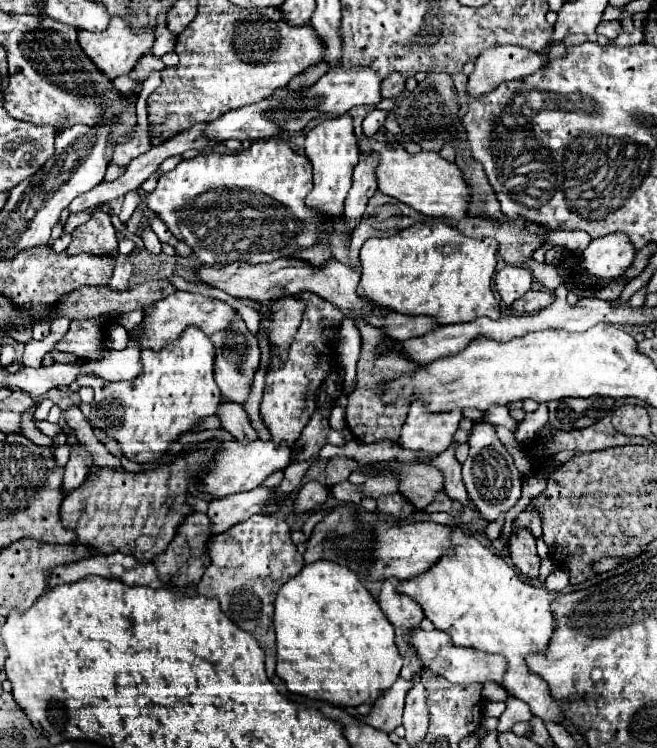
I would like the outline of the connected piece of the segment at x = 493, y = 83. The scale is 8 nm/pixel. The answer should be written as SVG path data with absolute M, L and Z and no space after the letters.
M497 46L489 48L475 60L475 70L467 82L467 94L481 98L495 90L501 82L521 80L545 64L543 54L529 52L517 46Z

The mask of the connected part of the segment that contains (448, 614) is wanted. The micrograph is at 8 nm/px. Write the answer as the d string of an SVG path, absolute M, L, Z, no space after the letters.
M453 528L451 538L451 548L443 552L427 572L401 580L397 592L411 596L423 608L425 618L453 638L453 644L505 656L509 670L503 678L503 688L527 702L535 716L559 722L563 718L563 704L549 696L547 684L539 680L539 676L529 674L525 664L527 654L547 648L553 632L551 602L557 592L549 592L543 586L533 586L519 578L501 556L465 530Z

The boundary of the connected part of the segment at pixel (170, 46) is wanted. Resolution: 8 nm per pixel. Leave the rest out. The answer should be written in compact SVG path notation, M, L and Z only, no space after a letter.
M167 10L159 12L157 16L157 36L155 36L155 54L163 56L163 54L175 50L176 37L167 30Z

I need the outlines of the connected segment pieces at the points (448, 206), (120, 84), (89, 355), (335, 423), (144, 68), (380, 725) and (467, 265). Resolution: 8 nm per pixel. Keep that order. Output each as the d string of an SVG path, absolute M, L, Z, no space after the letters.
M377 132L371 138L363 136L359 142L359 150L361 150L361 154L377 152L375 172L377 172L377 190L381 194L397 198L403 204L415 208L417 212L421 212L425 216L433 216L433 218L447 216L453 222L467 216L465 208L469 204L469 194L465 188L465 180L461 180L461 170L457 170L457 164L443 160L437 152L409 154L403 150L403 146L389 140L385 132Z
M119 76L119 78L113 80L113 88L119 94L127 94L131 88L137 88L137 84L129 76Z
M93 320L71 322L69 332L55 344L57 352L69 352L75 354L79 360L97 360L103 356L103 328L101 324Z
M335 406L329 422L331 422L331 428L337 428L337 430L345 428L345 406Z
M147 50L141 58L139 58L139 62L135 64L135 68L133 68L133 72L129 74L139 86L143 86L143 82L149 78L149 74L151 72L157 72L157 70L163 70L165 68L165 64L163 64L163 60L161 58L155 58L153 56L153 50Z
M401 680L391 686L371 708L371 712L363 718L365 724L381 730L381 732L393 732L401 724L403 716L403 704L405 704L405 694L411 690L413 682L411 680Z
M435 220L433 224L419 224L407 228L397 236L367 240L361 248L361 264L363 264L363 274L357 294L363 300L375 304L377 308L383 310L387 308L399 314L431 316L441 326L471 322L479 316L497 320L501 314L499 302L491 292L491 278L495 274L495 264L497 264L497 242L493 238L481 238L481 240L467 238L459 234L455 228L445 226L441 220Z

